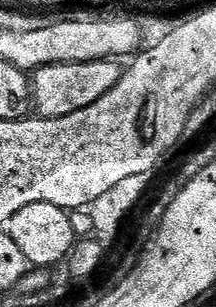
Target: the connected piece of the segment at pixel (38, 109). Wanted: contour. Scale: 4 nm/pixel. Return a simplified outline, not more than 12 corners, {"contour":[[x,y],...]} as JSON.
{"contour":[[119,59],[51,64],[30,76],[37,117],[66,118],[110,94]]}

